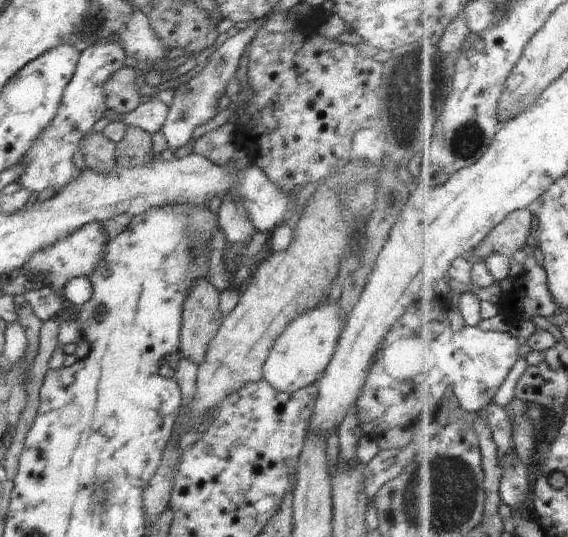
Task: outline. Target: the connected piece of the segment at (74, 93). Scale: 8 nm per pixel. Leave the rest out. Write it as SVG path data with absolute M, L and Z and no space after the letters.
M96 43L89 45L82 51L72 80L63 93L58 113L50 121L48 127L42 129L42 135L34 139L26 155L22 155L19 163L22 163L24 171L18 175L17 183L28 192L40 195L44 190L51 188L56 195L66 183L78 177L82 169L78 169L73 163L73 156L79 150L79 143L94 125L104 117L108 110L104 85L114 77L125 65L127 59L120 43Z

